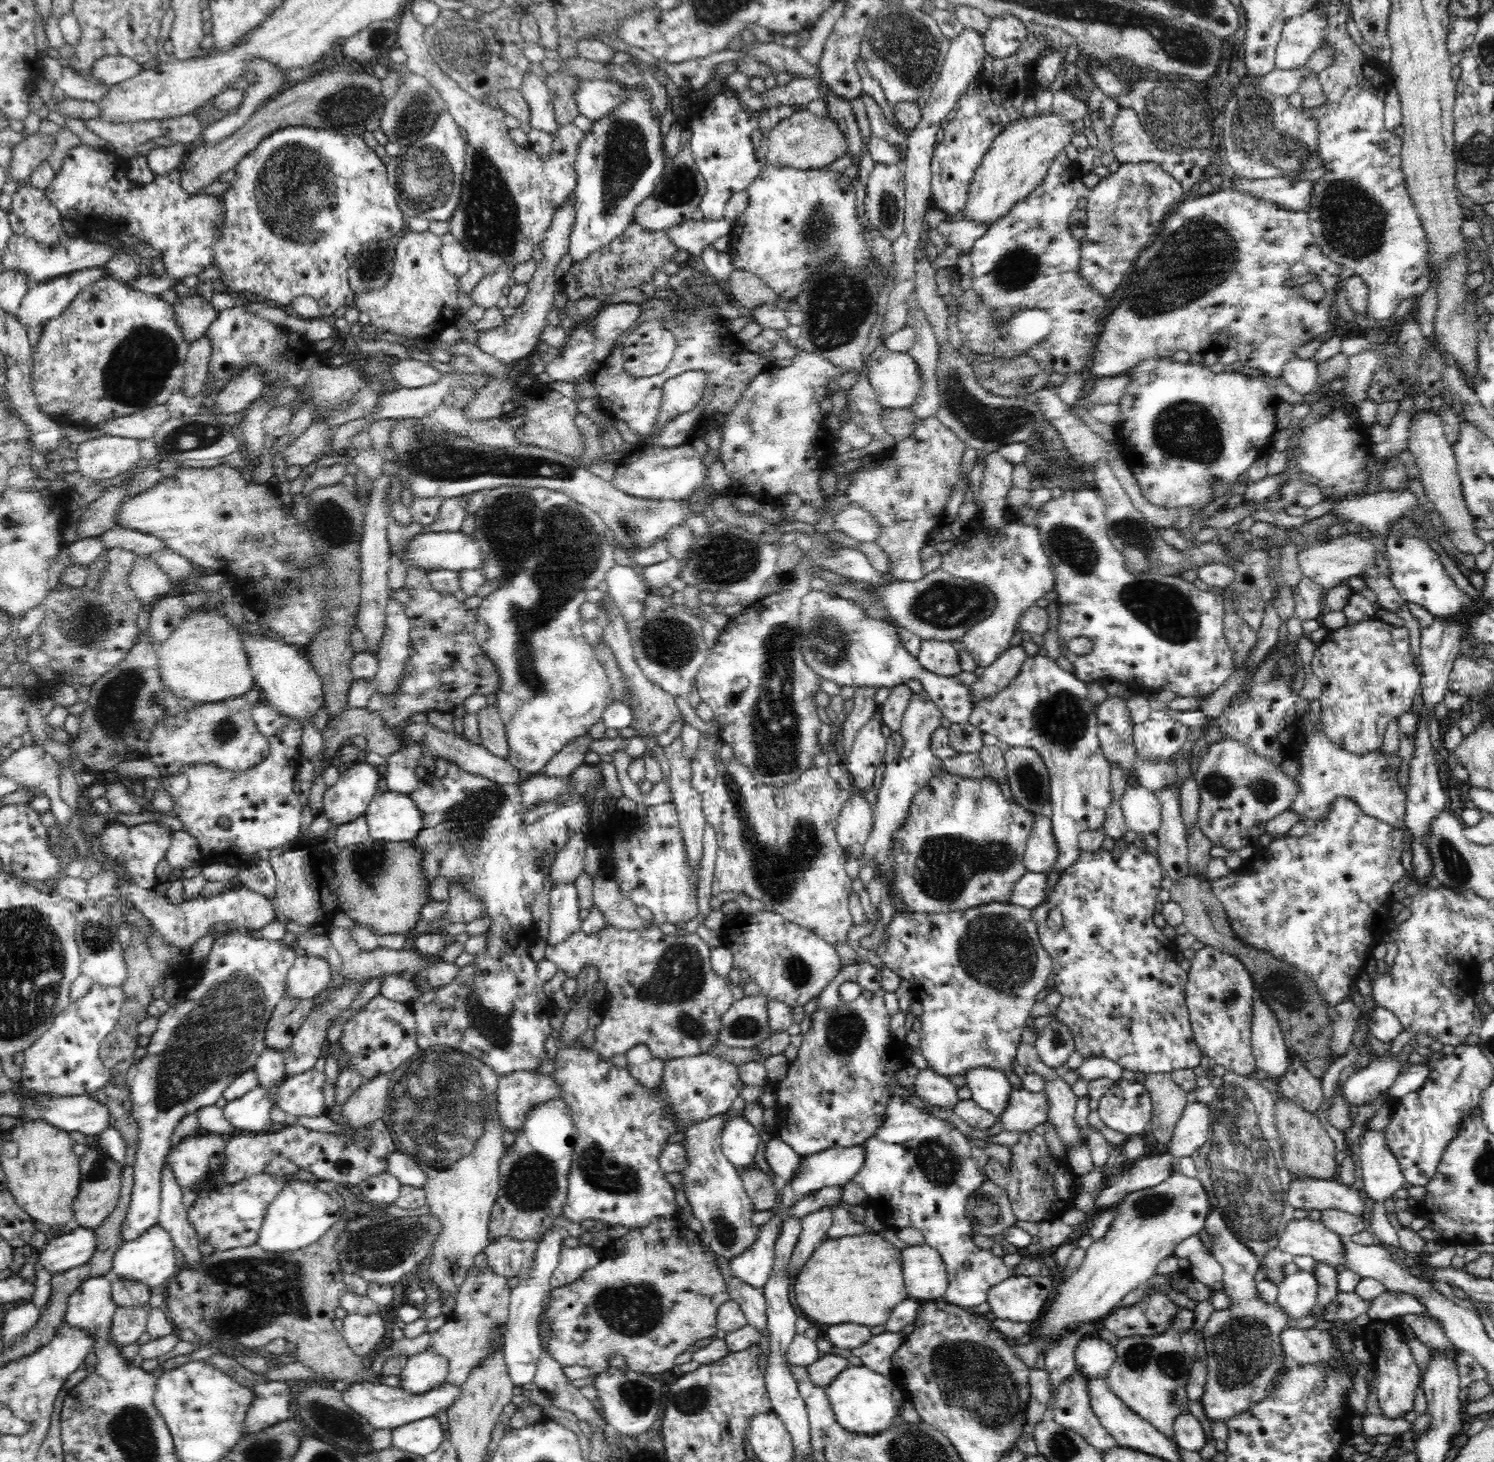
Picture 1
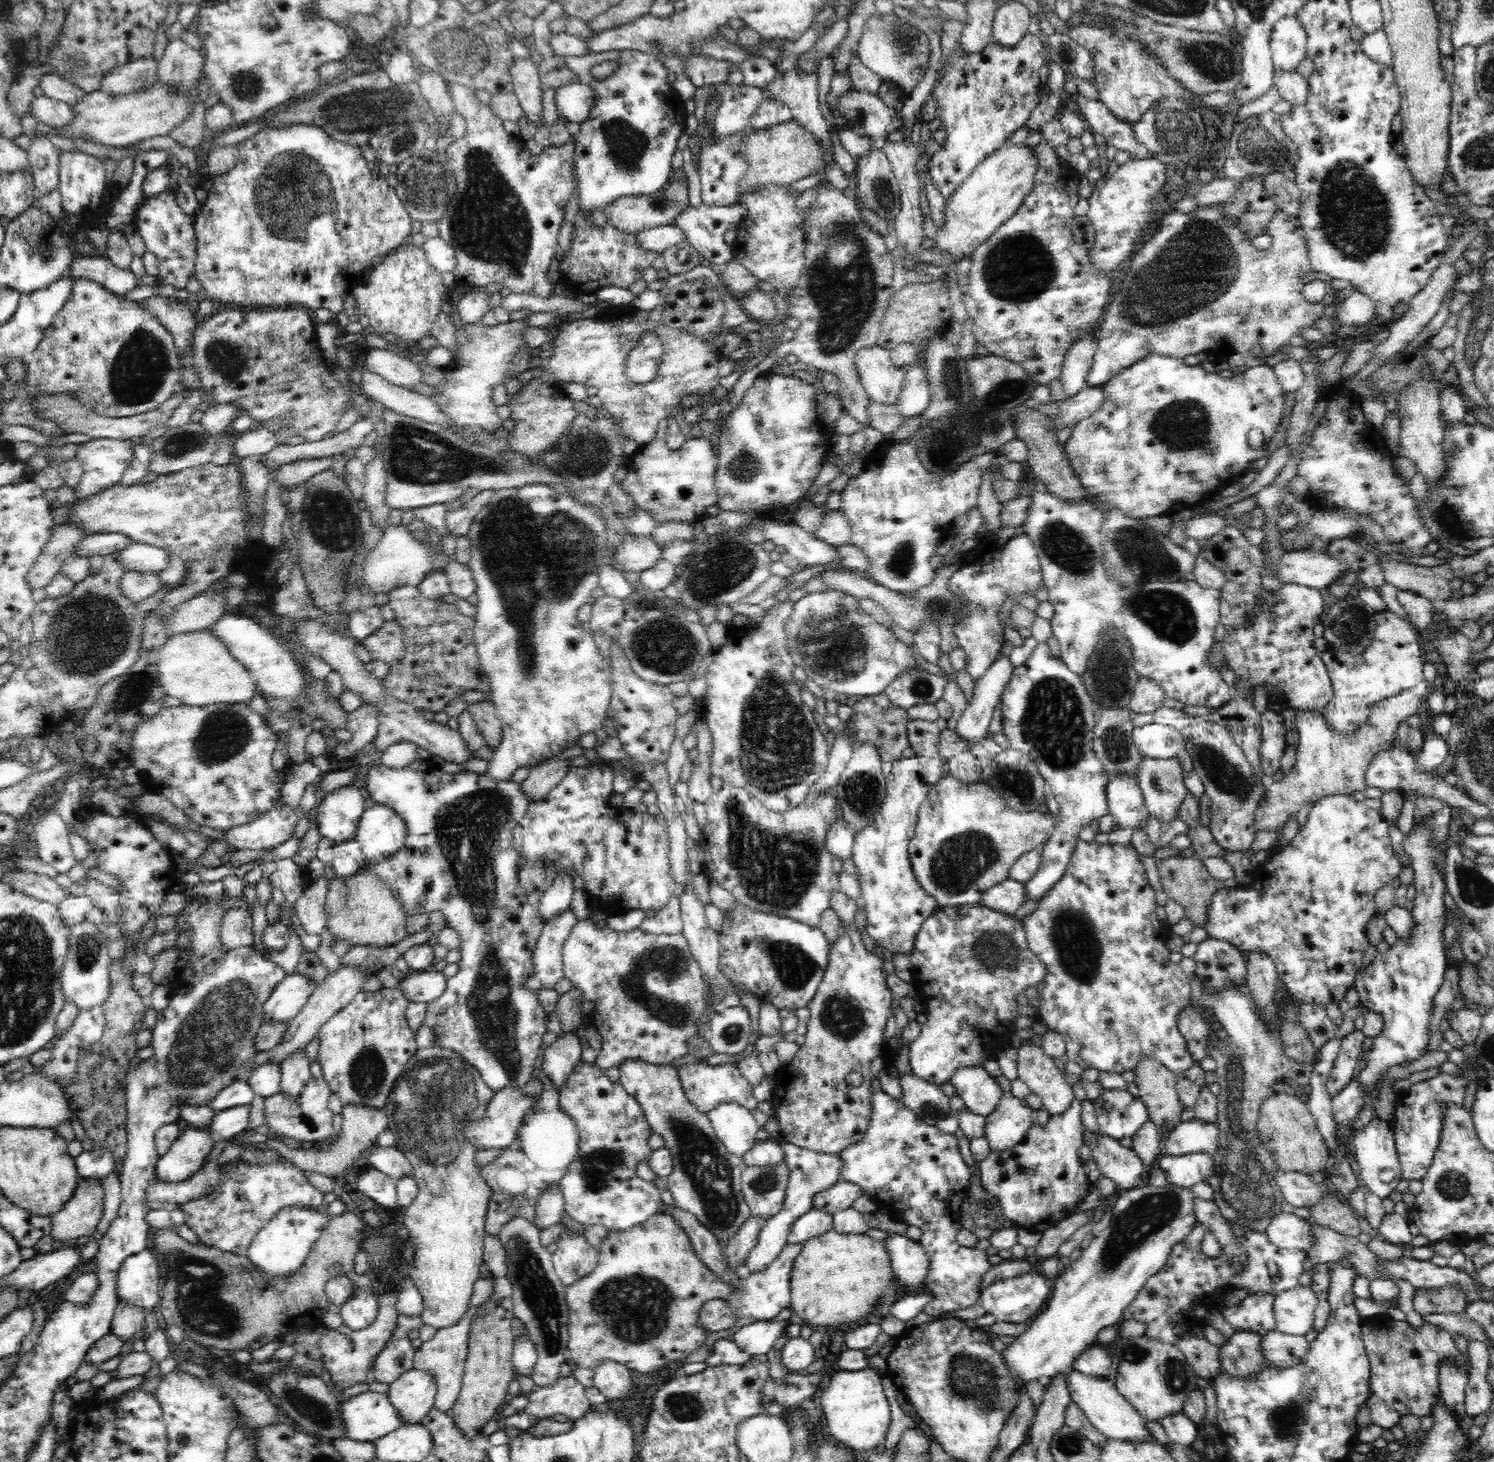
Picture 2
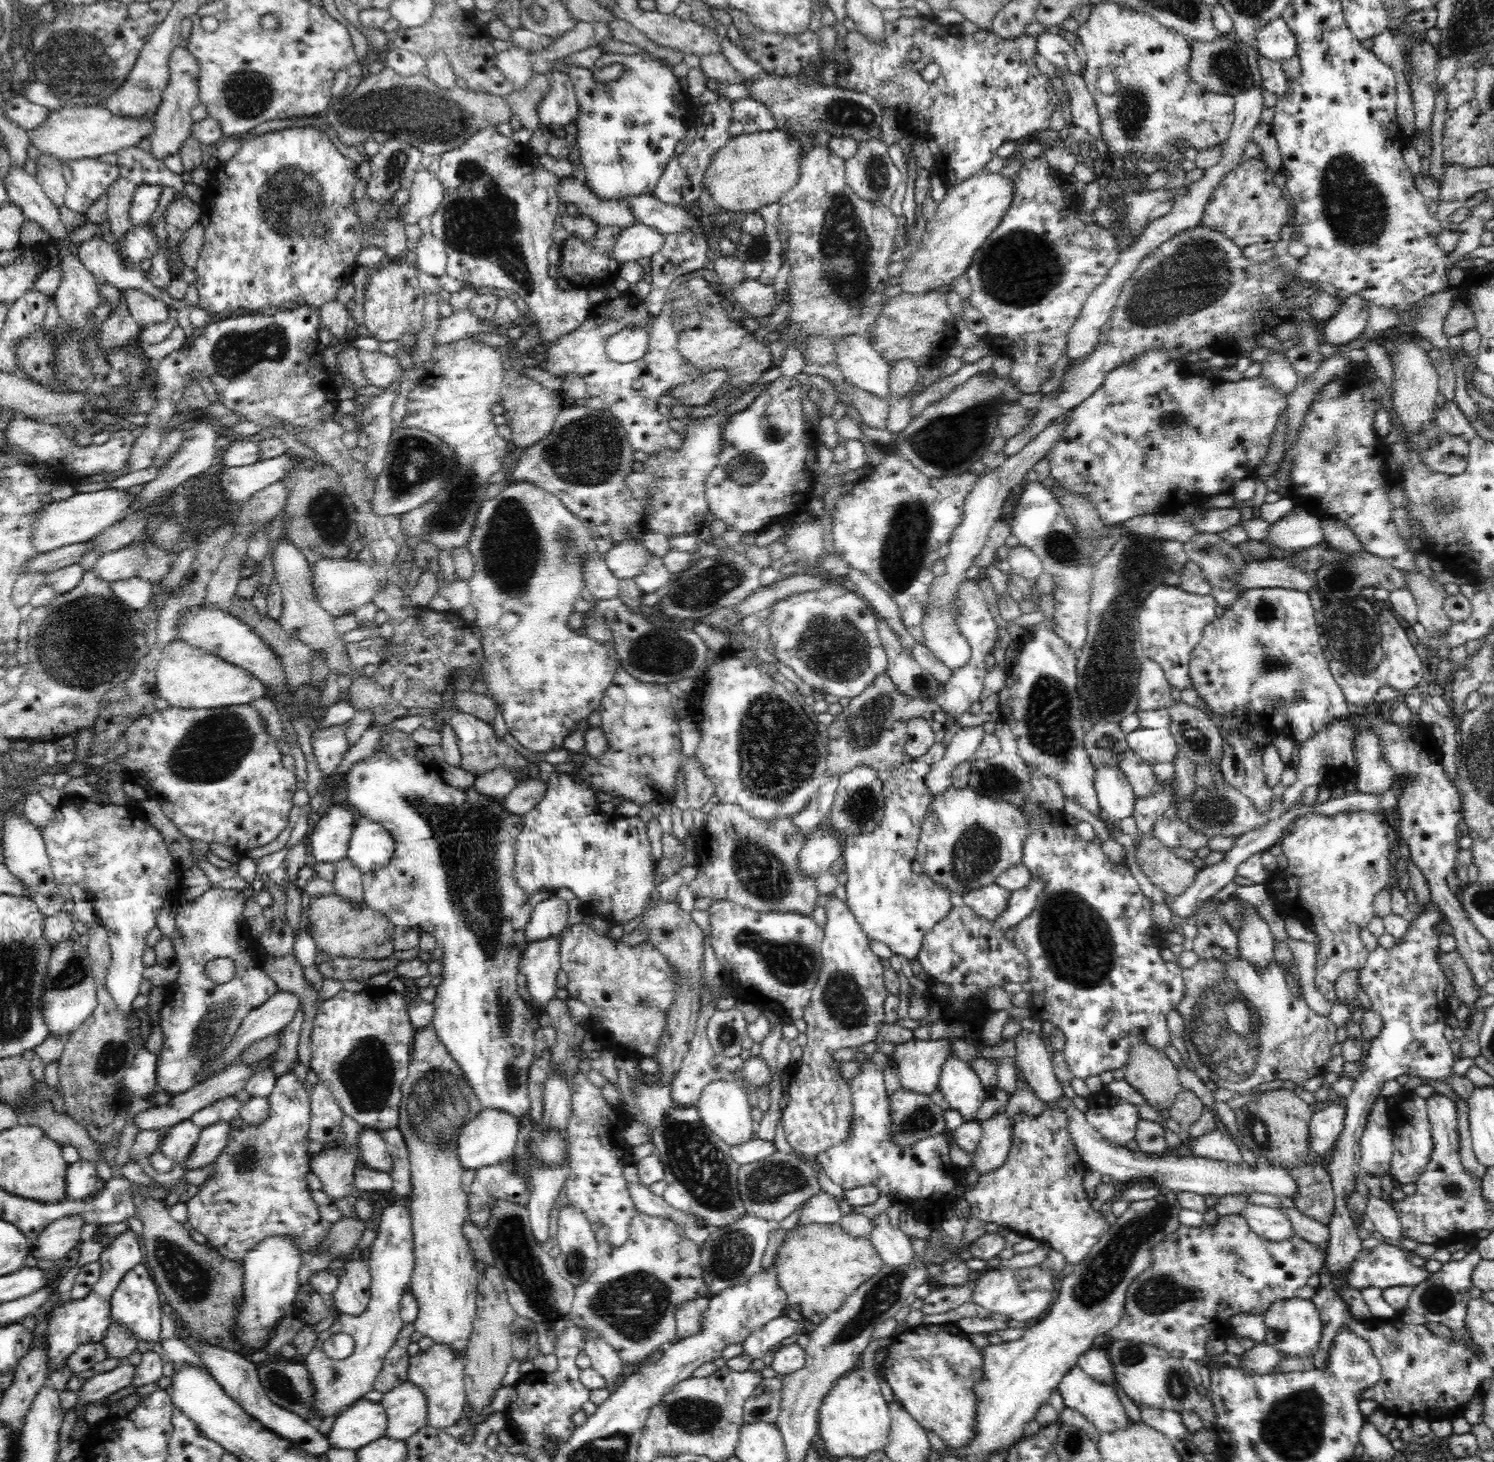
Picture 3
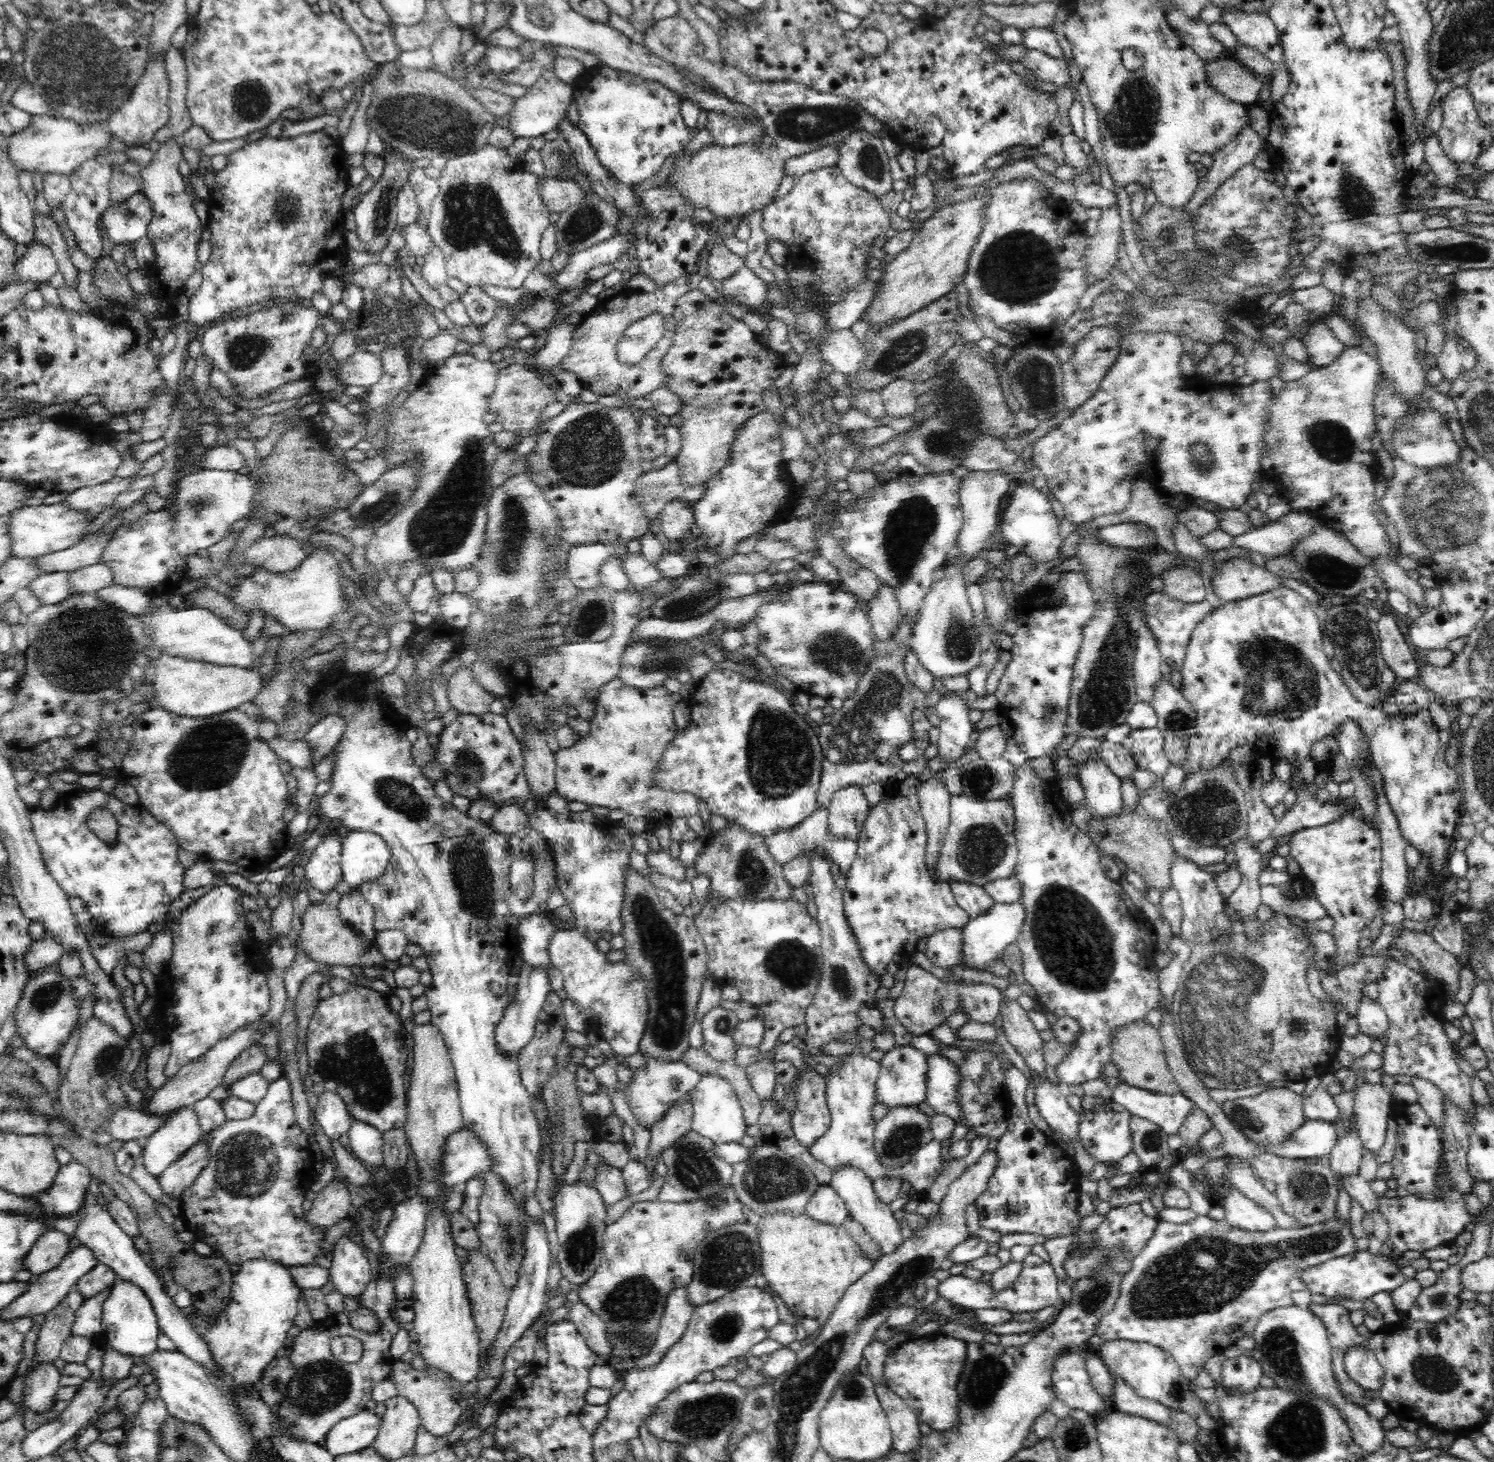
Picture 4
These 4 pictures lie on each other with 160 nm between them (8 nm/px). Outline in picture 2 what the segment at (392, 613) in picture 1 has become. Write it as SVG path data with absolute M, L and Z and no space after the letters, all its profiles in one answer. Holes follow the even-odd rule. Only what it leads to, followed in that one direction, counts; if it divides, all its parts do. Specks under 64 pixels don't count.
M393 619L361 641L371 655L371 660L385 662L390 667L398 664L404 656L404 631L400 623Z

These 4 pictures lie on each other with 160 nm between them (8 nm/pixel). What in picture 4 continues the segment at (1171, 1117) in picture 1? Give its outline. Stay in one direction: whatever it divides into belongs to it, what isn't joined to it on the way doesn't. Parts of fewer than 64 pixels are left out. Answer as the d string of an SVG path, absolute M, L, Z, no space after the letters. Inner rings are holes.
M1148 1021L1132 1022L1118 1027L1116 1036L1112 1038L1112 1061L1120 1072L1122 1081L1128 1085L1158 1094L1172 1095L1181 1092L1167 1064L1161 1034Z

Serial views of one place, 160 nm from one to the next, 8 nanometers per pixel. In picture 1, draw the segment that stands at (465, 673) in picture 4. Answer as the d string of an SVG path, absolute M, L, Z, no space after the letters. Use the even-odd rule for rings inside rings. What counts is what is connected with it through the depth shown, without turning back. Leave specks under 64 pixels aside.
M495 704L487 705L480 709L477 715L481 745L492 754L506 759L508 756L507 731L498 707Z

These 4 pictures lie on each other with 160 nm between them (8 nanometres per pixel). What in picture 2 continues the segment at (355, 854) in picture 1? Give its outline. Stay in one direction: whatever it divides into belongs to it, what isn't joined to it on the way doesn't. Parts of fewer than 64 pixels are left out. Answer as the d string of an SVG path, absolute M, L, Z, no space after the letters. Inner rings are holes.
M374 865L360 867L352 876L342 879L335 876L329 880L326 894L327 926L334 940L342 940L354 946L386 947L398 944L407 936L406 914L396 901L394 891L374 872Z

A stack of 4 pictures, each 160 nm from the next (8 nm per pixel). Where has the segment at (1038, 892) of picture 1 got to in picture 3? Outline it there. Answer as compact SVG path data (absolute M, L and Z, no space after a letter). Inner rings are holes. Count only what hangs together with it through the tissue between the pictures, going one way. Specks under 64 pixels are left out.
M998 883L983 886L962 894L964 904L968 905L976 914L991 921L1000 916L1008 906L1008 898L1013 892L1000 887Z

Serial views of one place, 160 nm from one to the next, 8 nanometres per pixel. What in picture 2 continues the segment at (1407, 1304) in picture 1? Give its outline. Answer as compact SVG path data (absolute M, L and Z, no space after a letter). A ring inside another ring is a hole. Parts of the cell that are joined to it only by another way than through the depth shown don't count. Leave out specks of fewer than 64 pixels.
M1459 1284L1444 1288L1418 1288L1413 1295L1413 1307L1422 1316L1468 1312L1466 1292Z

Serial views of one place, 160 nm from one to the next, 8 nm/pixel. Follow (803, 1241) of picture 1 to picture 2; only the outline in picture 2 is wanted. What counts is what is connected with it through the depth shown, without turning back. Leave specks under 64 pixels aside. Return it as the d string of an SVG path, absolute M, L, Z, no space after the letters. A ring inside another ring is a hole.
M786 1243L782 1252L776 1256L776 1260L773 1260L766 1268L762 1268L760 1272L744 1273L740 1286L731 1288L730 1296L726 1300L726 1303L732 1307L736 1320L750 1316L756 1321L768 1321L784 1308L789 1308L791 1303L790 1272L792 1272L796 1256L800 1254L800 1248L802 1248L802 1243Z

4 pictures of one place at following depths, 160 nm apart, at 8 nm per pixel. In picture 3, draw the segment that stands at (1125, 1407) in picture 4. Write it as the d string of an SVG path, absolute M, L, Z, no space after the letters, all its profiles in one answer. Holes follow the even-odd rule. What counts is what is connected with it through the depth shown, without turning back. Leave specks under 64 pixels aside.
M1141 1405L1139 1409L1142 1423L1166 1435L1171 1442L1190 1437L1182 1416L1178 1412L1152 1409L1144 1405Z

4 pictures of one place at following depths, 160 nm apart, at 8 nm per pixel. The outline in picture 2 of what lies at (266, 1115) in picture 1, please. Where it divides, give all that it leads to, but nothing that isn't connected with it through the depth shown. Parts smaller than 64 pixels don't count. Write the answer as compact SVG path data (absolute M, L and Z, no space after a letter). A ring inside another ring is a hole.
M250 1106L222 1110L215 1113L212 1120L212 1124L207 1128L212 1135L212 1146L221 1140L240 1138L250 1124Z

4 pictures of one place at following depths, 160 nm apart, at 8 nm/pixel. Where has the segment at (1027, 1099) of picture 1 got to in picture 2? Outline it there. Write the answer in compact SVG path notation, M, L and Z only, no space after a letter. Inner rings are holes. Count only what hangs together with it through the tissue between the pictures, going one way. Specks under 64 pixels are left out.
M1003 1075L995 1077L1003 1090L1002 1098L994 1112L986 1116L984 1136L989 1148L994 1151L1007 1149L1024 1138L1028 1128L1037 1122L1037 1110L1026 1105L1024 1099L1017 1098L1010 1091L1012 1080Z

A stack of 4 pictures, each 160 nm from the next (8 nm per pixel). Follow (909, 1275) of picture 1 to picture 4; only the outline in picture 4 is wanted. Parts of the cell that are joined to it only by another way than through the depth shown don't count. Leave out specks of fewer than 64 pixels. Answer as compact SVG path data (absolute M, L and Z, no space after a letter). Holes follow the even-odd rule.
M851 1164L830 1169L832 1169L832 1176L829 1184L842 1198L848 1208L849 1217L858 1221L866 1229L866 1232L876 1241L882 1255L892 1254L902 1244L904 1237L900 1233L898 1221L894 1218L894 1212L890 1210L889 1204L880 1202L873 1191L872 1180Z

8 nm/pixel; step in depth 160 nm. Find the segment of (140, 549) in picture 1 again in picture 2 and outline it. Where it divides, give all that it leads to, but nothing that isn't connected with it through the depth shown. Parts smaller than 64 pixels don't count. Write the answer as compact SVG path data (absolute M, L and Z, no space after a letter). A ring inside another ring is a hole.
M108 532L108 534L92 534L86 536L78 542L74 555L78 556L106 556L116 553L118 550L124 550L126 546L130 546L133 540L128 536L117 534L116 532Z

